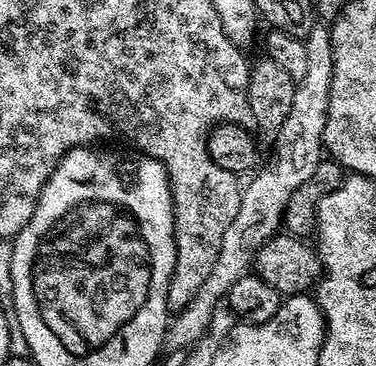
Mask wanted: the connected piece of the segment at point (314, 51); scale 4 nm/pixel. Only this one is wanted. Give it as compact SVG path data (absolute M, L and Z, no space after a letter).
M315 25L305 41L308 69L305 70L304 77L297 80L296 97L292 97L288 121L284 121L280 133L273 140L274 160L266 168L263 166L253 176L255 179L250 184L245 184L240 209L236 209L236 217L232 225L228 225L224 241L220 241L216 265L212 265L212 273L208 273L204 285L200 285L200 293L192 297L187 307L173 316L172 326L167 330L164 340L167 348L189 348L205 333L212 323L210 314L218 299L225 300L229 296L232 285L236 285L236 281L251 270L259 249L270 238L279 234L292 193L310 181L312 173L316 173L324 158L322 138L326 128L326 114L330 111L330 93L334 86L334 50L330 40L330 27Z

